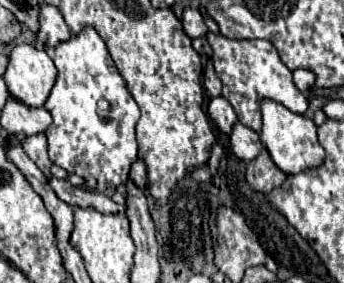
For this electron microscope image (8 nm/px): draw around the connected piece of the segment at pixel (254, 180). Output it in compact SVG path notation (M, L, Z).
M262 150L258 158L248 162L246 180L254 190L270 194L272 188L280 186L286 180L286 174L272 162L268 150Z

